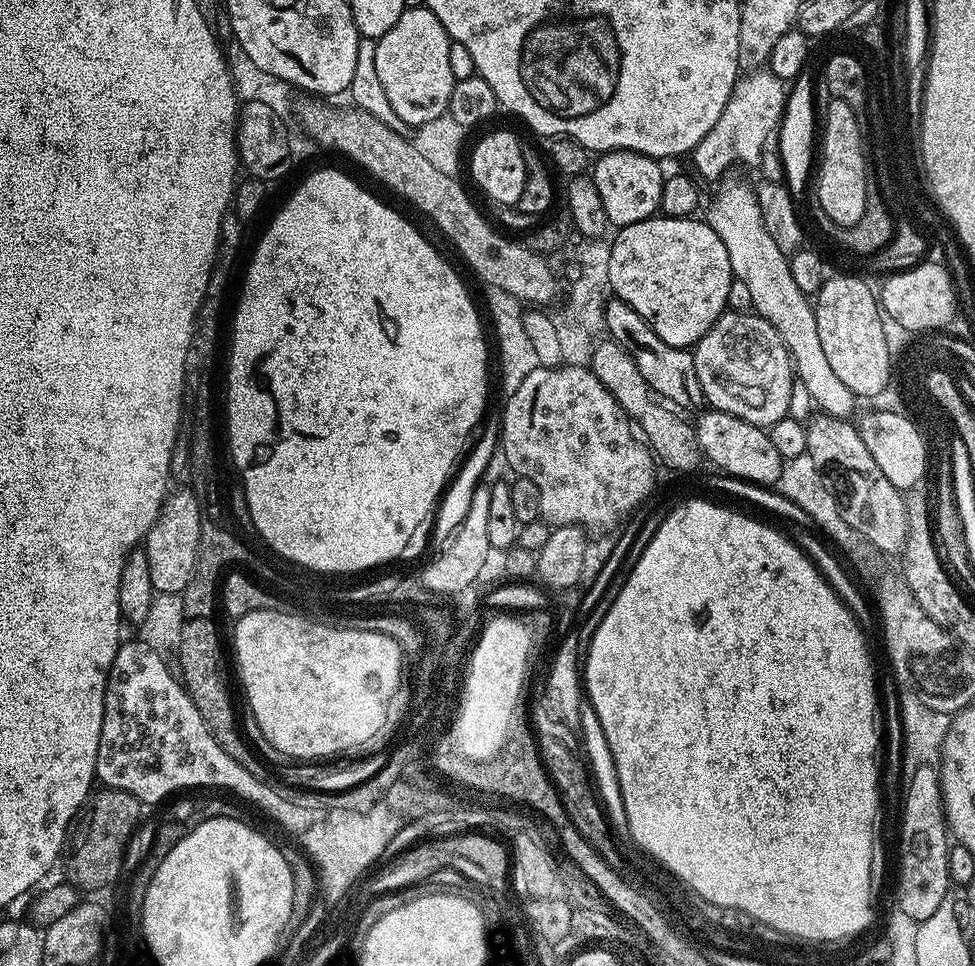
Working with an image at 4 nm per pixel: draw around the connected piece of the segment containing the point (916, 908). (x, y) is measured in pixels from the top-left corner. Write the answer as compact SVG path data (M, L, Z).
M922 764L911 769L912 781L908 784L908 793L904 796L904 813L900 816L900 885L894 889L894 895L900 903L899 911L905 912L910 919L922 922L930 918L945 906L944 899L950 889L950 829L948 817L944 814L944 790L942 776L935 772L932 764Z

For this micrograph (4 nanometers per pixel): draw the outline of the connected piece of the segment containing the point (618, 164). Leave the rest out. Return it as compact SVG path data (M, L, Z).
M623 151L605 152L597 160L600 161L591 165L590 175L594 186L598 186L602 206L606 206L609 225L633 224L657 215L665 182L658 159L644 156L641 152Z

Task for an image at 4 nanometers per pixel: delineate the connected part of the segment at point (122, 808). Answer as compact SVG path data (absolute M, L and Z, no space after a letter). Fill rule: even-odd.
M104 788L98 792L87 801L70 834L71 879L81 889L104 888L119 876L124 864L126 844L142 811L140 800L129 792L122 792L118 788Z

